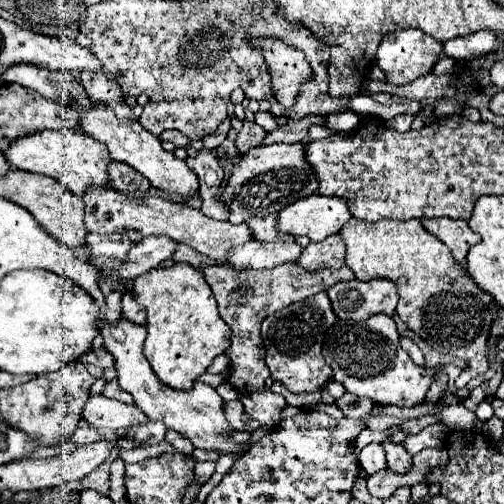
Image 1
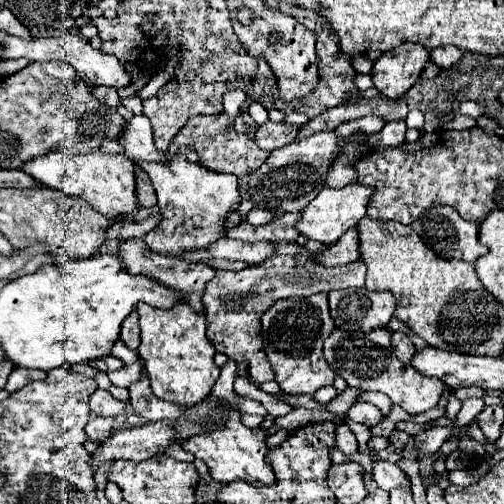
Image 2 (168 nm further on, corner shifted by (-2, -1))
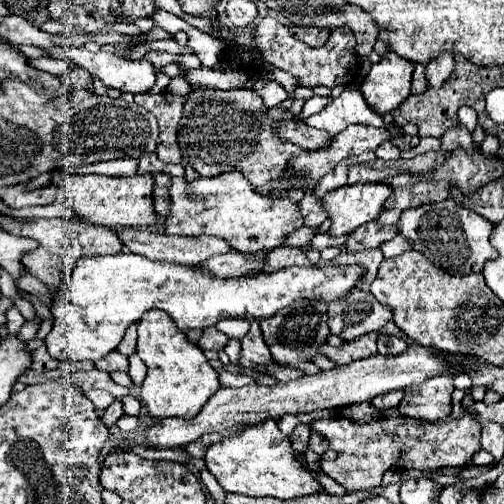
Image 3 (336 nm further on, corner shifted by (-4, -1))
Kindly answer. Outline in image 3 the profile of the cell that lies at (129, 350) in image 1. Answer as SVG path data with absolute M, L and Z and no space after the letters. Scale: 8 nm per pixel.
M268 418L258 426L248 426L236 436L210 444L204 452L204 462L218 484L224 488L224 492L238 492L246 496L274 496L282 500L322 492L322 486L294 458L292 442L280 432L274 418Z

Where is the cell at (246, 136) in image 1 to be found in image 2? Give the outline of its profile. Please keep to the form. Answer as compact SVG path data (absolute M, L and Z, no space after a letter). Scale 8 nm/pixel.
M264 122L262 126L258 126L254 138L256 138L256 144L262 146L262 150L276 150L276 148L282 148L286 144L292 144L294 138L298 136L300 132L300 126L296 124L288 124L288 122Z

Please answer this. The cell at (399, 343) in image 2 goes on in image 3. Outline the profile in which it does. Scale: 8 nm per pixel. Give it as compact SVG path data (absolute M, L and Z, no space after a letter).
M390 334L378 336L378 352L380 354L402 354L406 348L408 348L408 344L402 338L396 338Z

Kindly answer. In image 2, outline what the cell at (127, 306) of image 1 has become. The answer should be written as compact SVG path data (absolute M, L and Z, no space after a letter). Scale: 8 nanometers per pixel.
M132 312L130 318L126 318L122 322L122 332L120 332L120 340L126 344L126 348L136 350L138 342L140 342L140 326L138 326L138 314Z

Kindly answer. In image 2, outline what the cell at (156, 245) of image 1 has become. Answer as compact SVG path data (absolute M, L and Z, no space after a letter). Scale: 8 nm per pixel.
M166 154L170 164L158 162L140 162L150 176L154 190L158 194L158 208L162 220L154 230L144 236L148 248L156 254L182 254L184 250L204 248L218 238L226 236L226 216L228 212L238 212L240 192L238 178L232 174L220 174L206 170L200 164L190 164L182 154Z

